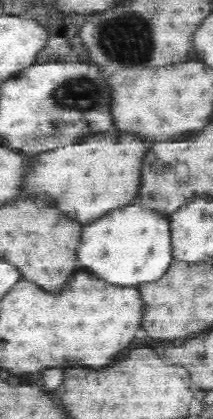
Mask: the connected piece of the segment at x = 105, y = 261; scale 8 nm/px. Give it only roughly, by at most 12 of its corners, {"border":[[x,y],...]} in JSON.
{"border":[[134,204],[82,228],[80,266],[116,286],[174,261],[169,219]]}

